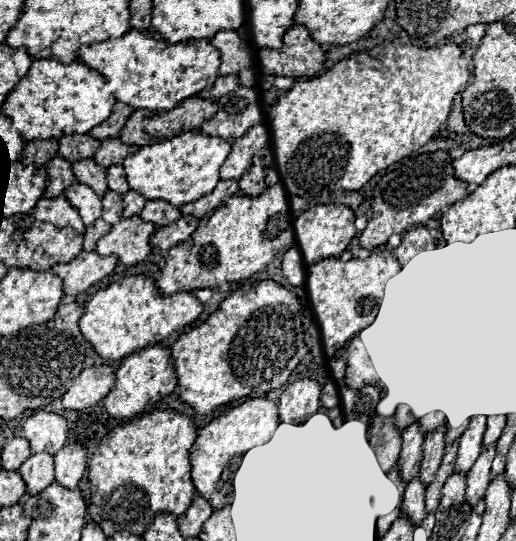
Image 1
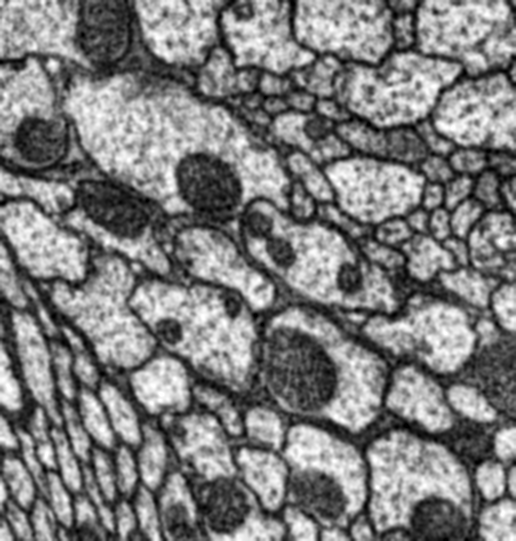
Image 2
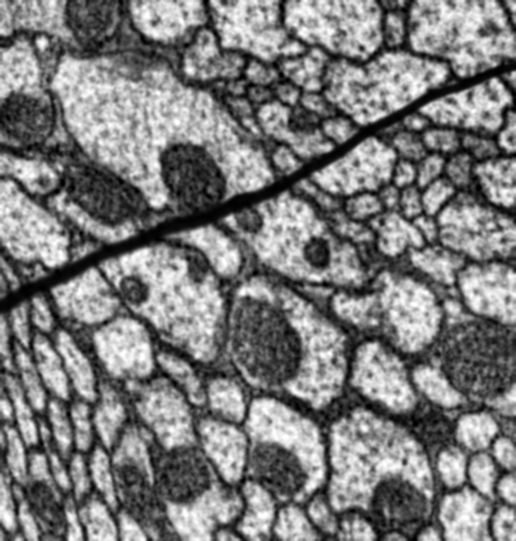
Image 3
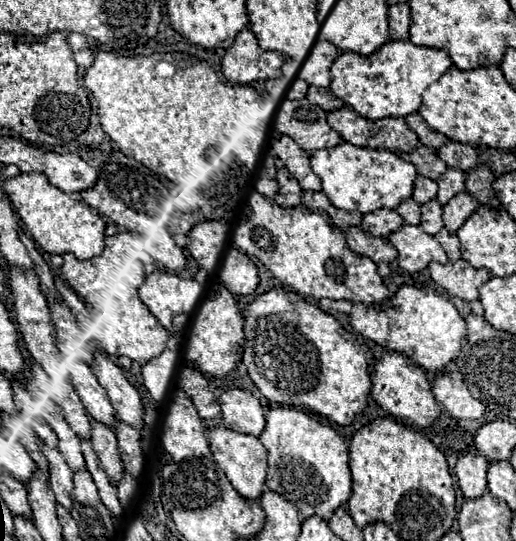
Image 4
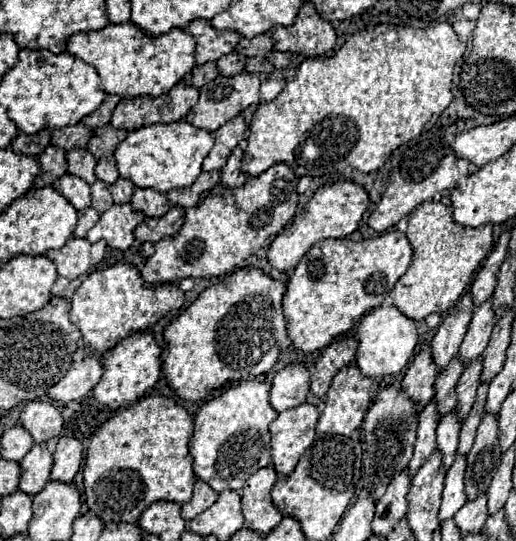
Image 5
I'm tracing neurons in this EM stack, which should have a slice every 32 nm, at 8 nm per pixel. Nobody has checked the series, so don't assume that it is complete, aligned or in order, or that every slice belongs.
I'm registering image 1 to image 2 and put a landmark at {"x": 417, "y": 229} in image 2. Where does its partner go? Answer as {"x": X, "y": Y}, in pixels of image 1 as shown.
{"x": 134, "y": 213}

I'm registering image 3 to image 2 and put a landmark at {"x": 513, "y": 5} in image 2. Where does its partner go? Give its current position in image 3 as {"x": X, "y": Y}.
{"x": 502, "y": 5}

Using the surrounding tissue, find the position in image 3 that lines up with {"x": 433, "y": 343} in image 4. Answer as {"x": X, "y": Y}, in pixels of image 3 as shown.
{"x": 413, "y": 330}

